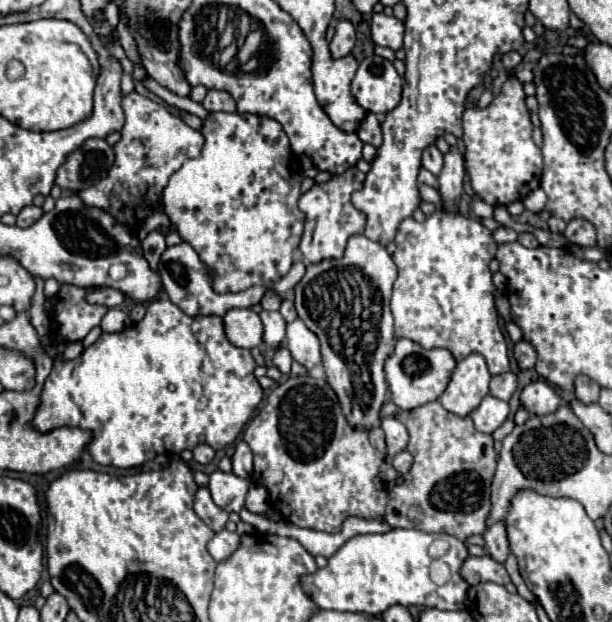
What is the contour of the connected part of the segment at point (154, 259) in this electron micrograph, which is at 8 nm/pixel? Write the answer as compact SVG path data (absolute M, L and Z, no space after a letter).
M160 231L148 233L148 237L142 241L142 251L144 251L144 257L146 257L146 261L150 263L152 271L158 271L160 257L162 257L162 253L166 251L166 241L164 241L162 233L160 233Z

